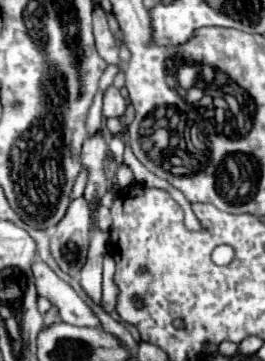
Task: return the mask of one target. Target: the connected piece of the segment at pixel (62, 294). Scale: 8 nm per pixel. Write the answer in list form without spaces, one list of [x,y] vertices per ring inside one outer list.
[[[34,260],[32,274],[34,274],[38,296],[48,298],[52,306],[56,306],[58,316],[64,322],[74,326],[98,326],[98,318],[92,314],[92,310],[44,262]]]

